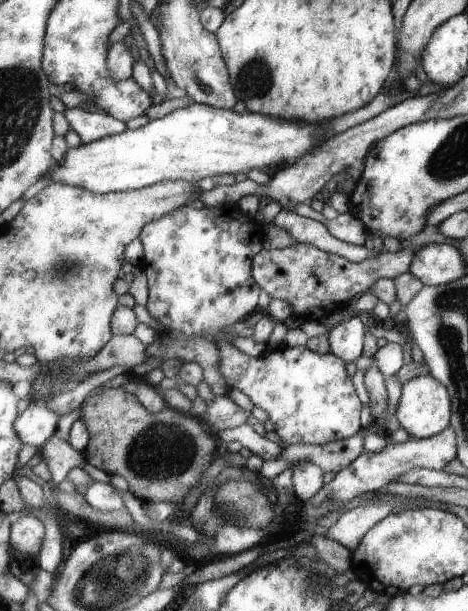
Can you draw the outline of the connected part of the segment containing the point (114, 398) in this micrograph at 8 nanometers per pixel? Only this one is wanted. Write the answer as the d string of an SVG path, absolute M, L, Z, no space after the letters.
M122 387L118 388L106 388L105 390L94 390L90 396L87 396L82 406L82 420L86 422L86 428L88 428L89 442L86 446L86 450L83 452L83 456L92 466L100 469L108 475L124 476L129 482L130 492L133 493L134 497L137 497L140 501L150 501L154 503L162 502L178 502L181 504L182 498L198 484L198 478L202 476L202 472L208 469L208 462L214 460L216 456L216 438L208 432L208 426L202 424L199 418L192 418L192 414L188 415L180 410L174 409L170 405L165 405L160 412L148 412L146 408L138 401L138 398L134 394L125 392Z

